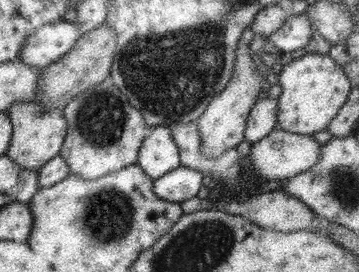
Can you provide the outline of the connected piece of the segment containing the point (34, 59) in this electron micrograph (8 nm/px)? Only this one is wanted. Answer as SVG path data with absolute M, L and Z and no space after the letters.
M60 20L44 24L24 42L18 59L30 67L41 69L72 50L80 37L75 24L68 21Z

